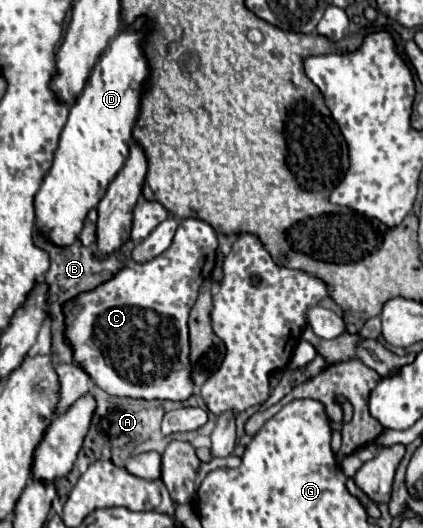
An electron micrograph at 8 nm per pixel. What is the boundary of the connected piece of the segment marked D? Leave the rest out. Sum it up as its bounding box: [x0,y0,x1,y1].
[34,18,148,248]

